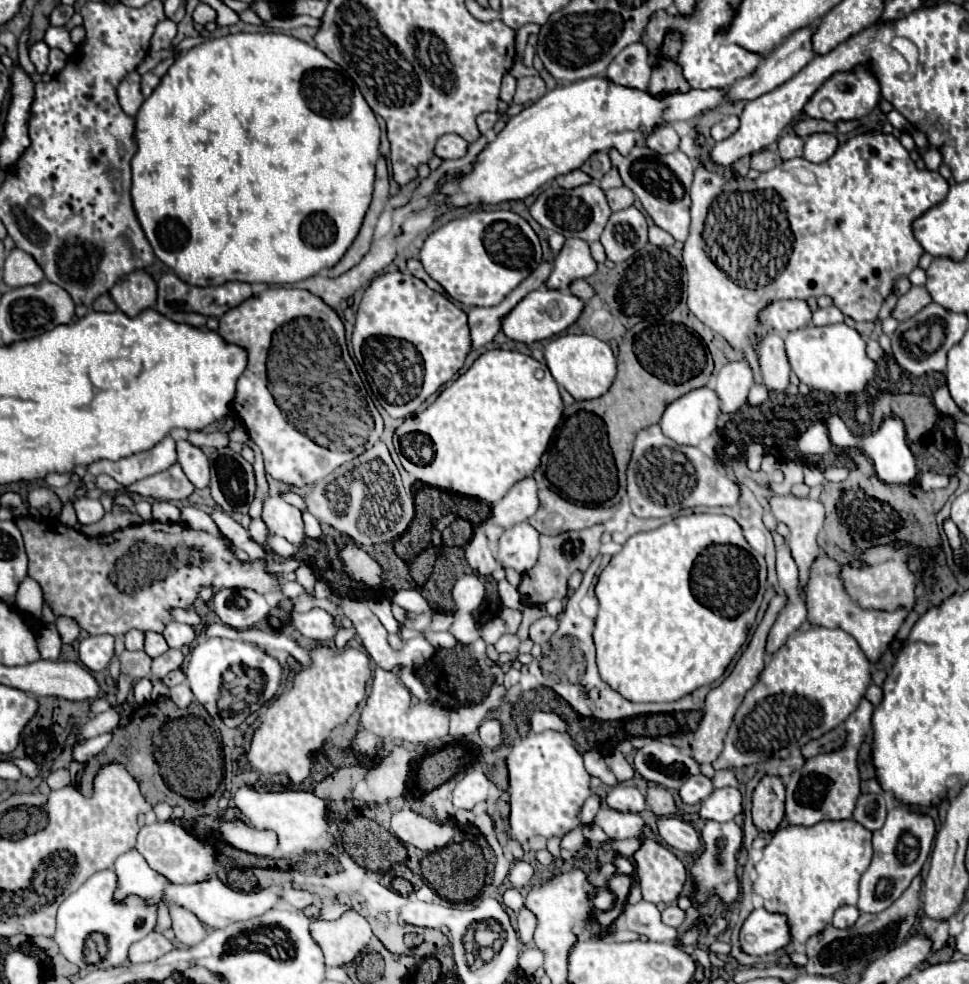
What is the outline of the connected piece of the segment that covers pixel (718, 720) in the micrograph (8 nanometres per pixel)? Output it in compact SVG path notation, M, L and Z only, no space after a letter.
M777 593L767 611L765 611L765 617L761 621L761 625L757 627L757 631L753 633L747 649L743 651L743 655L739 657L735 669L731 671L731 675L719 685L719 687L713 687L709 693L707 693L707 699L705 699L705 711L703 711L703 719L697 727L697 731L693 733L693 741L691 741L691 757L701 765L701 763L713 763L721 751L723 751L723 739L727 735L727 729L733 721L733 715L737 711L737 707L741 705L745 693L755 685L759 673L763 671L763 659L765 659L765 643L767 643L767 635L769 635L769 629L777 617L777 613L781 611L781 607L785 605L785 595L783 593Z

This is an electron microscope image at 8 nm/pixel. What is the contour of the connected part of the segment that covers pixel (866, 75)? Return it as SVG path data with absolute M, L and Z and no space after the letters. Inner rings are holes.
M857 67L853 73L837 73L833 75L829 81L823 83L823 87L811 97L811 101L805 105L805 113L807 117L813 119L827 119L827 121L851 121L851 119L861 119L863 115L867 115L869 111L873 111L873 107L879 101L879 83L877 79L867 71L867 67ZM827 99L835 105L835 111L831 115L823 115L819 111L819 103Z

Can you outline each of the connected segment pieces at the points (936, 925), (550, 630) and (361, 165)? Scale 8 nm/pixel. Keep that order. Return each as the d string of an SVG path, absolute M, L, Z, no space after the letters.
M927 917L921 921L919 929L927 939L931 939L931 953L939 951L949 937L947 935L947 923L939 923L939 921L933 921L933 919L927 919Z
M547 615L547 617L537 619L537 621L531 625L529 637L543 647L543 645L547 645L547 639L551 639L551 635L553 635L555 631L557 631L557 619L553 619L553 617Z
M281 33L225 35L213 41L205 41L179 55L151 97L145 99L139 113L135 115L135 141L137 153L131 161L131 197L139 225L143 227L153 253L167 267L171 267L179 279L199 287L223 285L227 281L285 285L313 277L323 269L331 269L345 255L347 247L359 233L371 203L375 163L379 159L379 123L355 81L317 47Z

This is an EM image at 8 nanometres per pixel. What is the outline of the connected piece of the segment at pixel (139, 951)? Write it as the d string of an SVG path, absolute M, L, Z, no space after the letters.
M153 931L145 939L141 939L141 941L137 941L137 943L131 945L131 949L129 949L129 961L131 963L155 961L155 959L163 957L165 953L169 953L171 949L173 949L173 943L169 939L165 939L161 933Z

